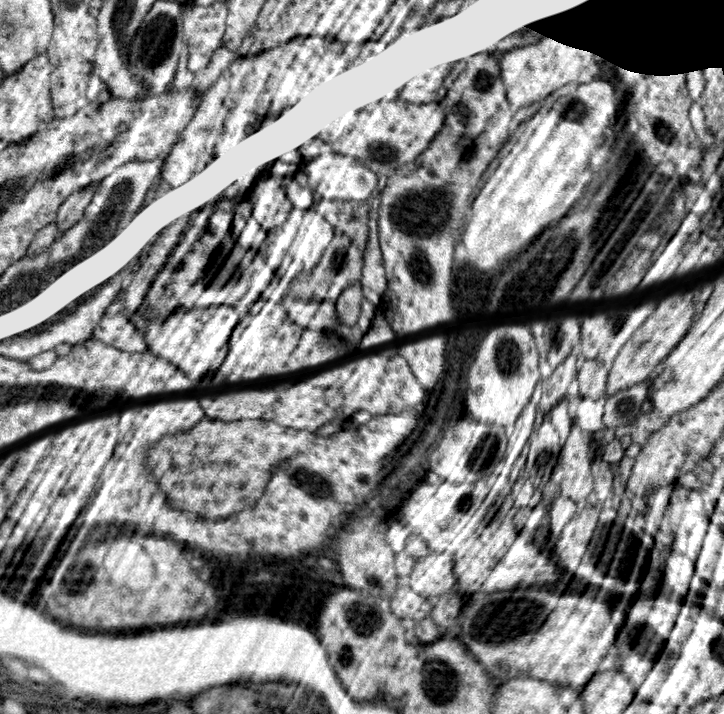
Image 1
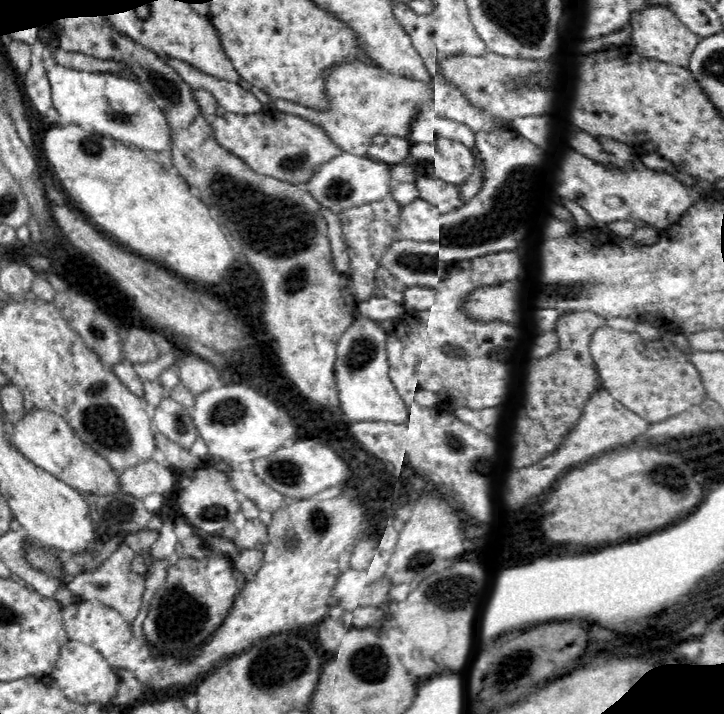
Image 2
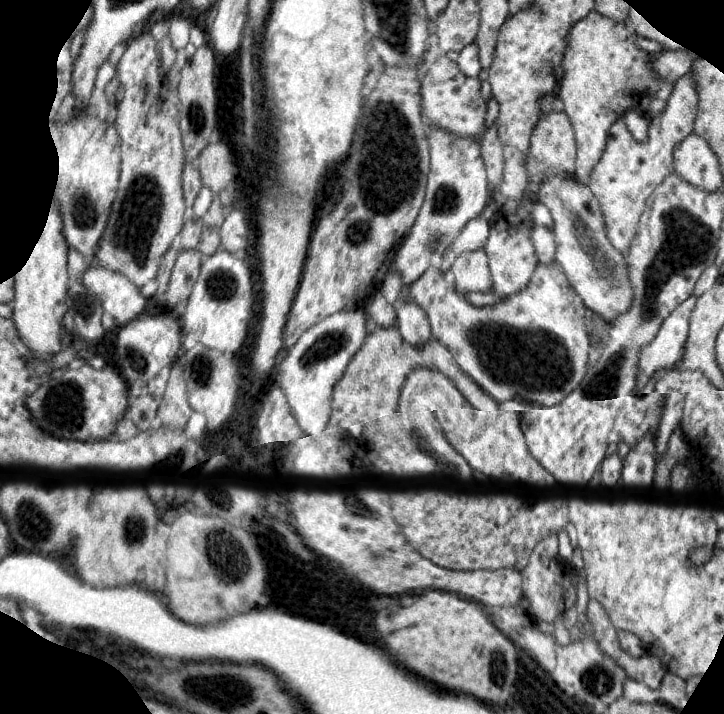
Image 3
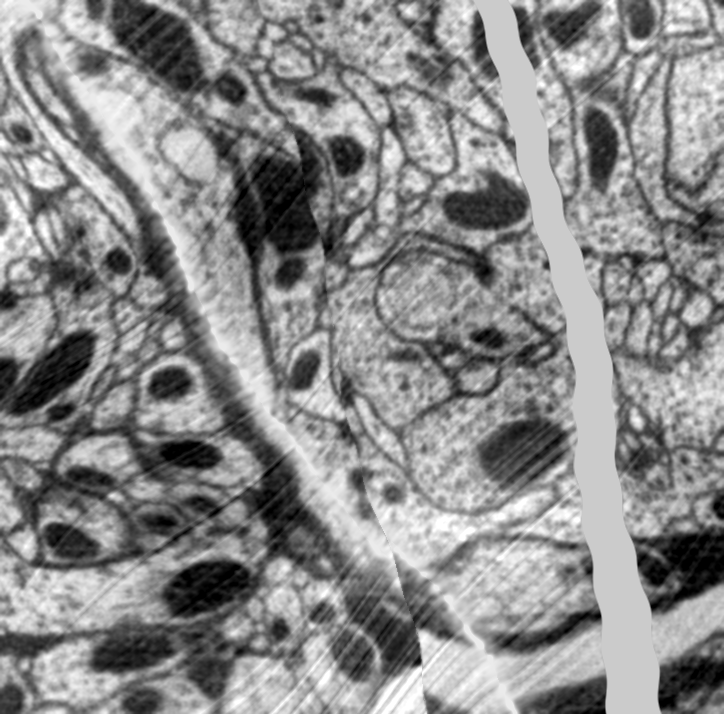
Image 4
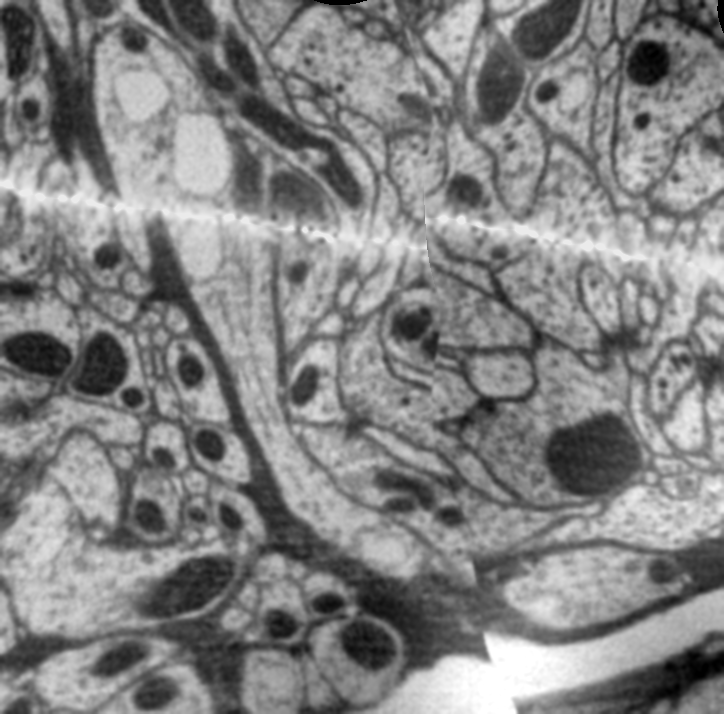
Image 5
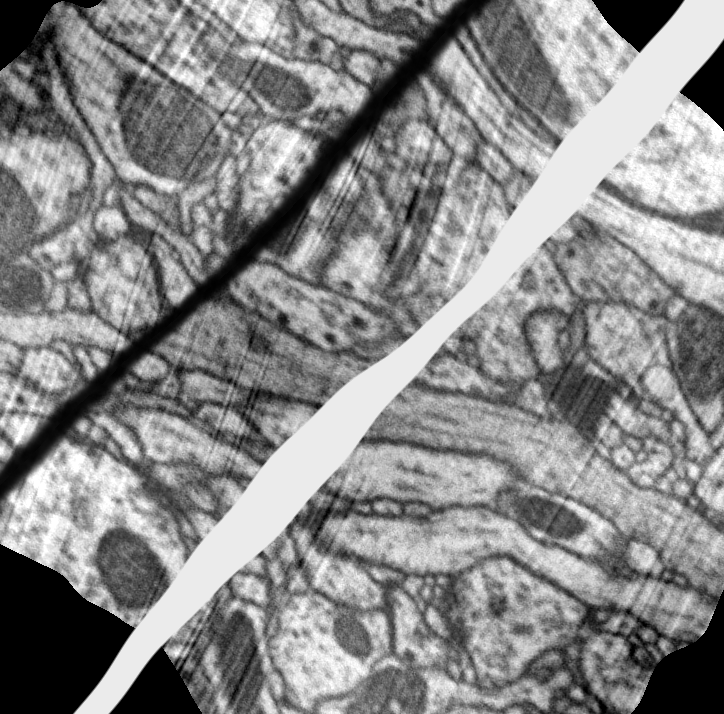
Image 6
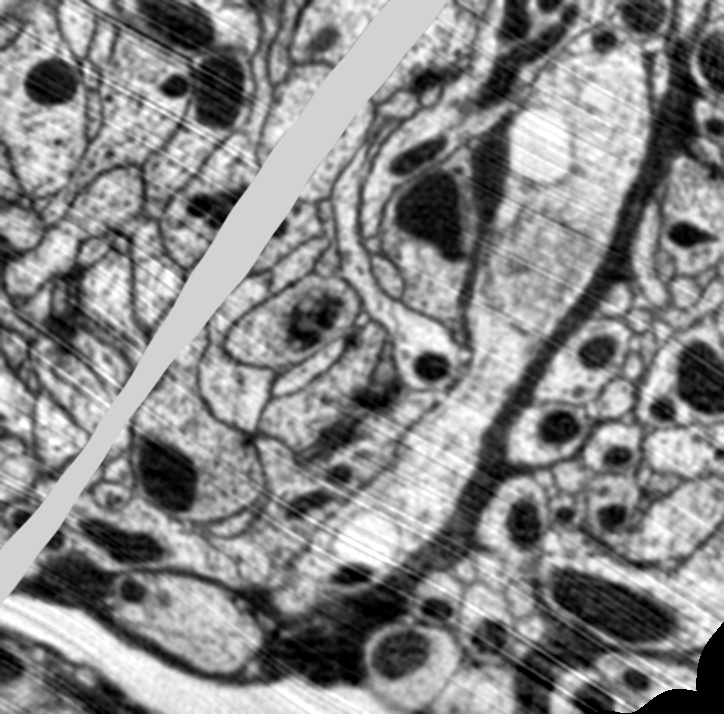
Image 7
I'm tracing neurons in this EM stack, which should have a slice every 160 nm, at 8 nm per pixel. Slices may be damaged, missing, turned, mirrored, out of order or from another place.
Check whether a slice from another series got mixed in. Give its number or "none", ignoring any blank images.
6

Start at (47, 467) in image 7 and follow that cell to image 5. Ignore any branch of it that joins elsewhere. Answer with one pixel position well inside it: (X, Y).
(688, 434)

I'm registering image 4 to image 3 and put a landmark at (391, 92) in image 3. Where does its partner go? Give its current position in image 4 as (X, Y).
(242, 134)

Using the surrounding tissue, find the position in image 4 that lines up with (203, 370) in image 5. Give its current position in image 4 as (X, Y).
(177, 379)

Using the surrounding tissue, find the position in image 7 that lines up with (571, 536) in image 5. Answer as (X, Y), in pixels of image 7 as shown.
(196, 563)

